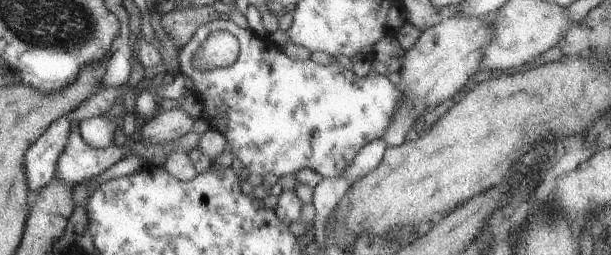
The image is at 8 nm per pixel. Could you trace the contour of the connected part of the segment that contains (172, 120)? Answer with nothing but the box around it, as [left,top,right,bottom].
[140,109,193,143]

